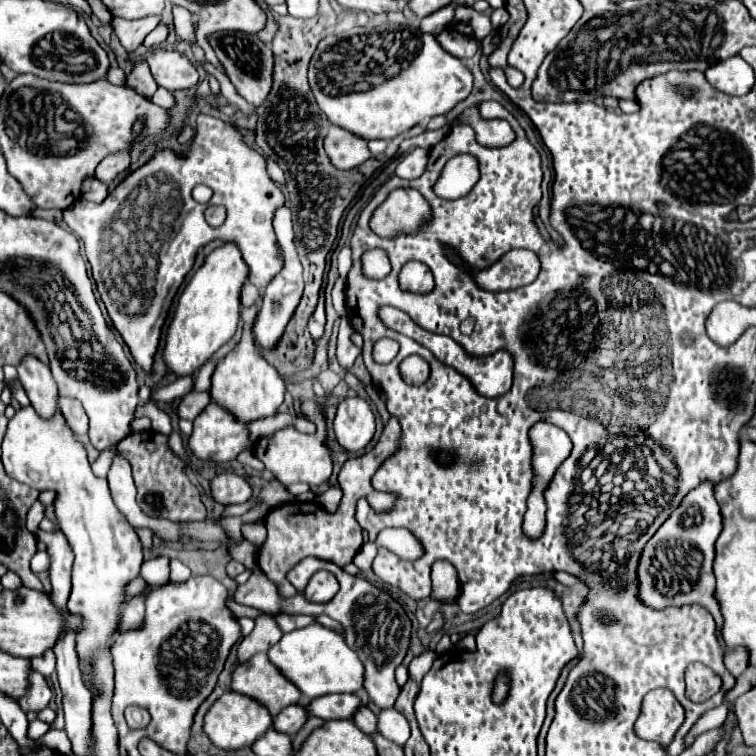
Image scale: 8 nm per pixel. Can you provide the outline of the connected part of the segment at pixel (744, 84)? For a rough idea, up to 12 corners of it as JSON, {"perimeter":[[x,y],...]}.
{"perimeter":[[732,56],[704,74],[716,90],[748,94],[755,82],[752,68]]}

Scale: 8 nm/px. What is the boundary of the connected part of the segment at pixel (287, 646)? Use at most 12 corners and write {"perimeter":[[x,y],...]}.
{"perimeter":[[322,624],[284,634],[268,658],[306,700],[354,694],[364,666]]}

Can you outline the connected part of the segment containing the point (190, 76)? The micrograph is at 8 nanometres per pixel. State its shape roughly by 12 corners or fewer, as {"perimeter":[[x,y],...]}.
{"perimeter":[[176,50],[146,58],[158,86],[198,84],[196,66]]}

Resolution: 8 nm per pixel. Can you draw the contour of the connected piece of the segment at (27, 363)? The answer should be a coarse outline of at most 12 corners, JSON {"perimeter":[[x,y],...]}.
{"perimeter":[[24,354],[16,370],[40,416],[58,408],[50,368]]}

